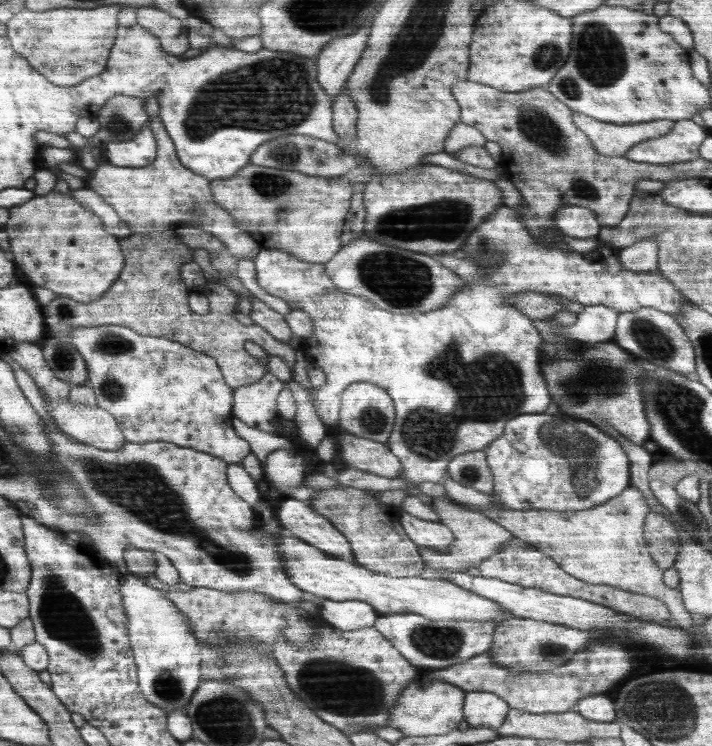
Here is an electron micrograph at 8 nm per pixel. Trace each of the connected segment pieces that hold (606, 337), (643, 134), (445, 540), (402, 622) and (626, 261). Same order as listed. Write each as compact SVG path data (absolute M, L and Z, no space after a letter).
M588 305L578 313L572 326L555 326L547 321L532 322L540 336L548 342L557 342L562 338L570 338L580 344L590 345L604 341L612 341L617 328L619 312L606 305Z
M581 113L573 114L573 122L578 129L586 132L598 153L610 156L622 156L636 144L666 134L674 125L674 122L667 120L612 124L586 117Z
M402 513L401 526L421 550L438 550L446 553L454 544L453 532L440 522L430 522L414 517L412 514Z
M418 613L380 614L373 624L416 668L446 669L488 651L498 624L468 619L432 620Z
M644 238L634 246L618 251L618 262L622 268L636 274L656 273L658 244L654 238Z

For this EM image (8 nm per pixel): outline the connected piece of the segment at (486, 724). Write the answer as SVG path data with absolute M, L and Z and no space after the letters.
M490 691L469 692L465 697L464 716L470 728L497 730L510 713L509 704Z

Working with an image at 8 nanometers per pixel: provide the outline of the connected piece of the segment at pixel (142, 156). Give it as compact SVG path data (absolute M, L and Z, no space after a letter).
M150 121L146 122L130 140L106 145L105 156L114 166L142 169L156 158L157 142Z

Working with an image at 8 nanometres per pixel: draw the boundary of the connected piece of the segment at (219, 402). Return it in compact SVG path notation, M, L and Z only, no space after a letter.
M116 324L76 327L76 329L72 329L70 338L72 338L72 342L84 355L86 361L88 361L90 369L89 384L96 389L98 405L109 410L118 419L121 429L126 436L126 442L173 442L178 446L190 447L206 451L208 454L217 455L218 458L225 458L225 461L230 463L240 463L245 456L251 453L249 442L244 440L244 438L240 438L234 432L234 426L232 426L232 420L230 420L232 418L232 390L230 390L229 383L225 382L224 375L215 358L210 358L210 355L194 350L193 347L183 345L181 342L176 342L173 339L138 334L137 331L132 330L130 327Z

